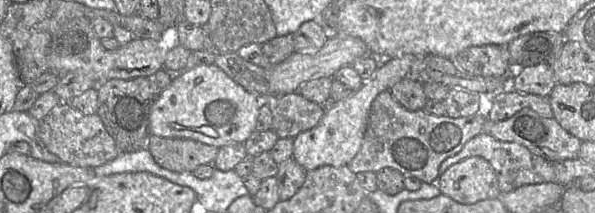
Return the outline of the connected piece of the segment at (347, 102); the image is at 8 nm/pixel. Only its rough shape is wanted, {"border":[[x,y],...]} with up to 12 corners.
{"border":[[419,57],[380,59],[348,98],[293,138],[306,171],[347,165],[359,151],[372,102],[410,75]]}

